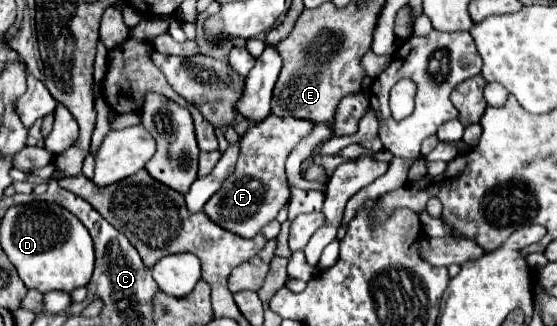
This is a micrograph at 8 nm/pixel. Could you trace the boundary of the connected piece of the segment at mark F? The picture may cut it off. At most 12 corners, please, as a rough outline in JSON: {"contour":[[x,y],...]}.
{"contour":[[312,120],[248,128],[234,174],[206,202],[252,238],[290,200],[284,162]]}

